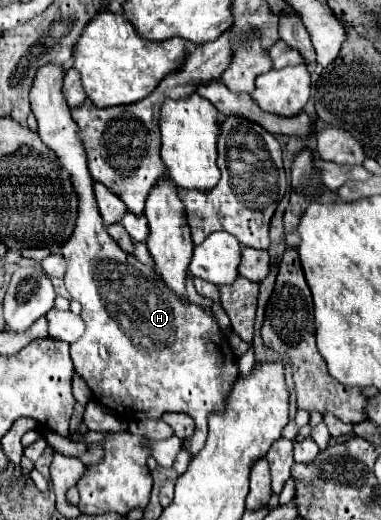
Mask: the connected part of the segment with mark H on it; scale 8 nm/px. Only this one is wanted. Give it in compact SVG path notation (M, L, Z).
M45 64L37 70L29 100L31 110L39 124L41 140L57 154L61 164L71 172L75 190L79 192L79 216L73 230L73 236L61 248L67 260L65 286L73 300L81 304L81 318L85 322L85 334L81 340L71 344L71 360L77 374L87 382L95 400L103 406L115 410L127 420L153 418L159 420L165 412L183 412L195 420L195 436L187 440L187 450L197 454L203 448L207 438L207 414L211 410L223 408L223 400L239 376L237 358L229 348L225 334L213 318L211 308L201 308L189 300L179 298L171 292L157 274L145 274L145 264L141 264L133 254L127 254L119 248L115 240L105 230L97 202L93 196L93 180L87 170L87 156L83 144L77 136L77 124L71 118L69 106L61 92L63 86L63 66Z

